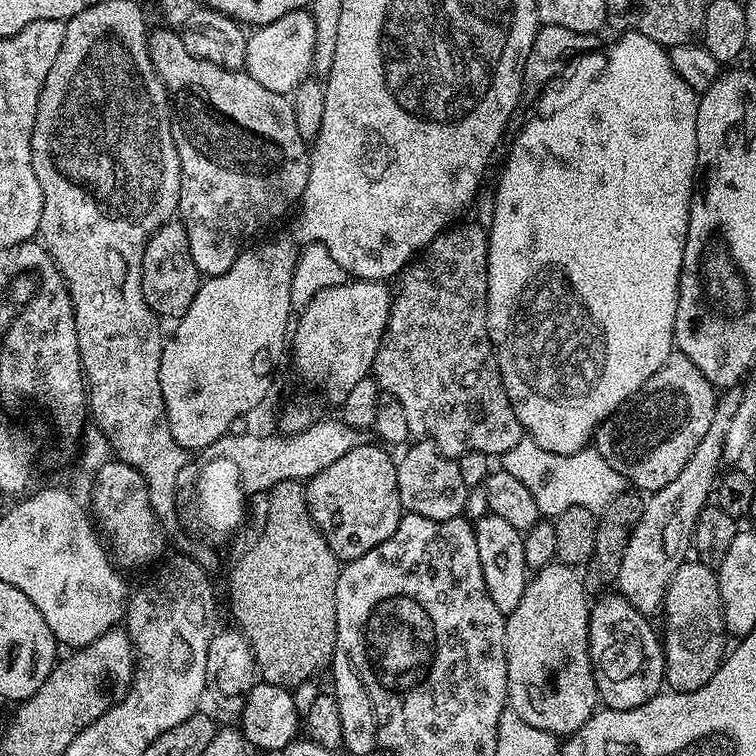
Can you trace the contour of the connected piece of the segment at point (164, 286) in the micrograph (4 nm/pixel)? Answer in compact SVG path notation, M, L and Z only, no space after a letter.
M173 218L163 224L144 247L142 294L157 317L169 316L169 321L175 322L186 314L186 310L190 310L190 302L194 302L201 283L200 271L198 266L194 266L190 252L190 238L179 219Z

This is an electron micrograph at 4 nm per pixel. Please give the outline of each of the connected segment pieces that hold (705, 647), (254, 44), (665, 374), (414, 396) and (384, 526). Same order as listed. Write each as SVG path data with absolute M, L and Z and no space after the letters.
M699 562L681 564L664 596L662 616L668 619L668 629L662 635L667 687L673 692L693 692L706 686L726 655L724 607L720 604L716 572Z
M311 11L288 12L274 22L259 25L253 32L247 37L248 45L244 62L244 68L248 75L254 78L254 82L262 82L262 86L266 86L266 90L285 94L295 92L296 87L309 79L312 72L312 59L315 52L315 20Z
M672 351L659 370L641 388L600 423L594 437L594 447L633 488L645 488L645 493L657 492L666 482L678 478L682 466L694 454L694 446L702 442L714 418L717 389L682 354Z
M475 222L460 223L453 223L443 232L439 232L425 248L420 249L399 277L400 289L397 287L392 297L392 312L388 315L384 337L376 355L374 379L387 395L402 402L402 410L406 410L408 430L413 437L433 440L443 455L453 458L459 458L467 452L485 452L490 458L500 458L518 445L520 438L525 435L525 430L518 422L514 406L504 389L504 380L500 377L500 367L496 365L496 354L488 333L488 233Z
M376 442L358 446L307 481L308 512L341 562L362 558L393 536L400 525L397 461L383 450Z

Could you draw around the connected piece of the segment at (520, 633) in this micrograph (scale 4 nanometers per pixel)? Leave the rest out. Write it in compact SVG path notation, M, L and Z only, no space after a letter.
M553 562L545 568L537 568L531 573L526 590L522 594L522 602L514 611L507 613L504 621L504 649L506 650L506 670L508 671L508 704L511 711L538 730L551 732L557 738L567 738L578 731L598 708L598 693L596 690L596 673L592 670L592 659L588 649L588 614L590 611L590 596L584 586L581 573L568 564Z

